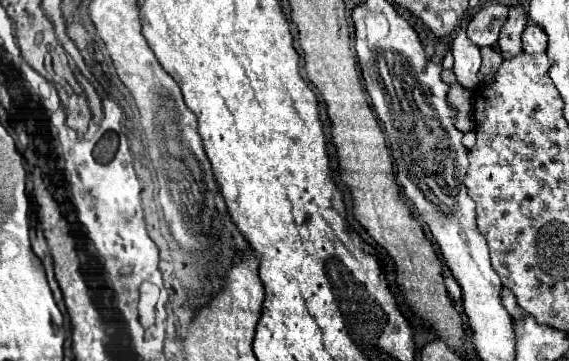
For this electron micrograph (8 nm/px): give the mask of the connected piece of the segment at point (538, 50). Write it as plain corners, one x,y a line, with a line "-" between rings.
529,24
523,32
523,50
527,54
543,54
547,48
547,36
537,24

